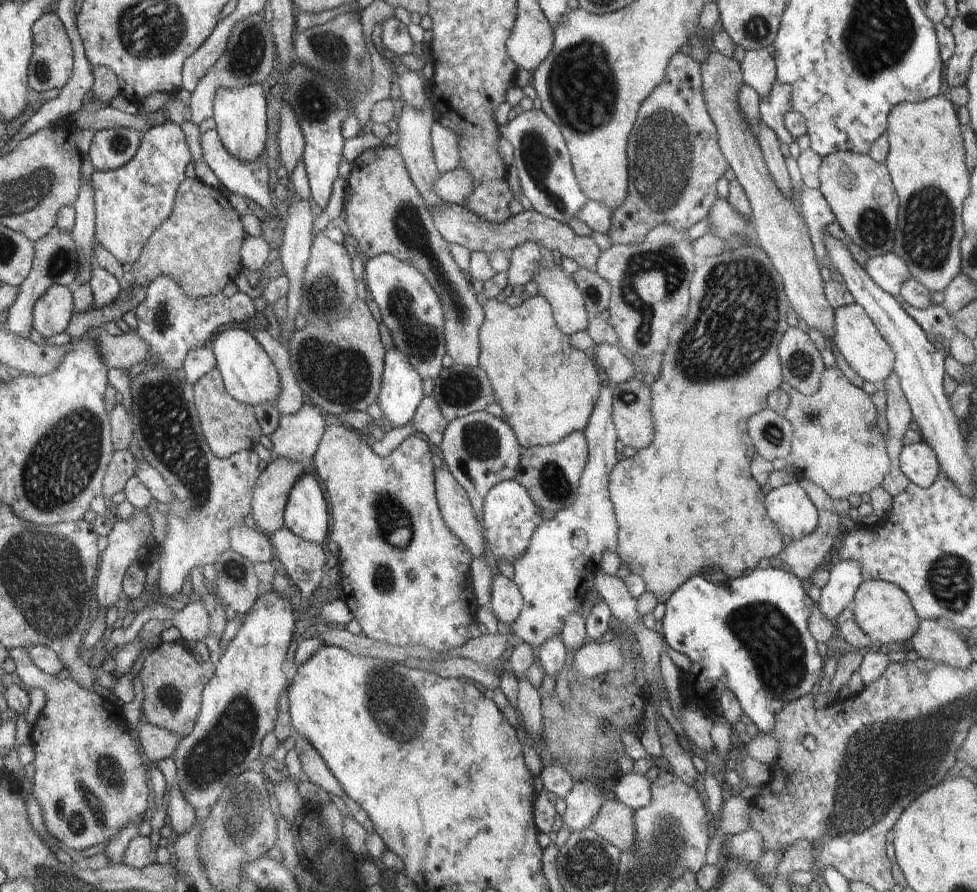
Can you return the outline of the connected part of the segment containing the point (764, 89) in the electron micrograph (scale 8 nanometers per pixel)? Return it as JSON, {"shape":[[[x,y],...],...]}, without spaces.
{"shape":[[[747,50],[740,64],[744,85],[756,90],[761,100],[768,98],[776,80],[776,64],[771,50]]]}

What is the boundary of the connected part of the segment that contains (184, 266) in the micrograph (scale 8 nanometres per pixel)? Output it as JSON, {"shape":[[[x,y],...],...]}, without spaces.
{"shape":[[[185,177],[176,191],[170,218],[152,232],[132,266],[135,284],[147,287],[158,276],[172,276],[192,300],[218,294],[244,270],[240,250],[246,235],[241,217],[223,192],[206,186],[197,177]]]}

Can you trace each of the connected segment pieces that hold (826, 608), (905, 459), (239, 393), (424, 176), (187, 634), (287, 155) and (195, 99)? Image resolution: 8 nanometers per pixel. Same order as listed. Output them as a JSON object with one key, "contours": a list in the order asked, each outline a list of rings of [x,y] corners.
{"contours":[[[[843,560],[838,564],[831,564],[830,578],[824,588],[821,588],[821,597],[818,608],[824,618],[833,623],[840,613],[853,604],[856,589],[862,584],[862,570],[856,560]]],[[[924,441],[902,447],[899,467],[904,476],[920,488],[932,486],[940,472],[940,465],[934,450]]],[[[228,326],[213,336],[210,345],[216,358],[216,367],[223,378],[224,388],[236,402],[252,408],[266,402],[276,406],[276,400],[280,396],[280,380],[276,367],[249,330],[242,326]]],[[[426,99],[426,104],[424,104],[420,110],[406,104],[403,106],[402,112],[400,112],[400,116],[398,116],[398,142],[395,145],[396,148],[400,150],[406,168],[428,210],[430,210],[430,208],[436,208],[436,206],[440,206],[440,204],[446,204],[446,202],[434,192],[434,182],[438,180],[438,176],[442,176],[442,173],[437,172],[433,154],[433,144],[430,136],[432,124],[435,122],[434,116],[432,116],[432,106],[433,102],[430,99]]],[[[200,600],[190,602],[181,610],[168,610],[166,618],[180,630],[184,641],[202,642],[210,634],[210,616]]],[[[285,99],[281,110],[278,144],[280,148],[278,157],[290,175],[292,170],[294,170],[294,166],[296,166],[296,162],[300,160],[304,152],[305,142],[304,134],[300,130],[300,124],[296,120],[296,114],[292,112],[292,108],[288,106],[288,102]]],[[[258,13],[248,16],[246,20],[242,20],[232,28],[232,34],[230,34],[224,54],[208,70],[208,74],[201,78],[195,91],[192,92],[191,113],[194,114],[195,125],[198,126],[206,118],[214,116],[213,102],[218,88],[240,90],[240,88],[246,88],[250,84],[262,84],[268,79],[274,67],[274,60],[277,58],[271,27],[272,24],[264,20],[263,13]]]]}

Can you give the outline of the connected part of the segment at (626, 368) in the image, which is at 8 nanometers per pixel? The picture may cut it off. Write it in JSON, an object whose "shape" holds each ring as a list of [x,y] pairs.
{"shape":[[[609,344],[594,346],[594,357],[600,368],[607,374],[609,382],[613,385],[622,384],[632,379],[637,372],[634,364],[626,358],[619,348]]]}

